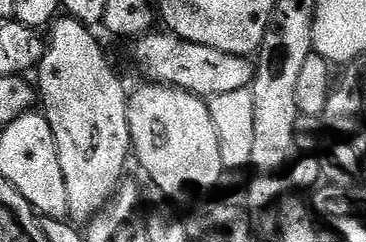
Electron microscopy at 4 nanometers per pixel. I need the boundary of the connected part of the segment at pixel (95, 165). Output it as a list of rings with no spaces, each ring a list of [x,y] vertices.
[[[62,16],[49,27],[48,33],[50,38],[48,34],[46,51],[36,67],[36,94],[40,99],[41,113],[46,115],[54,133],[56,156],[60,156],[60,172],[64,172],[64,185],[68,188],[69,217],[75,223],[85,224],[95,218],[118,191],[124,178],[122,173],[126,170],[126,161],[132,158],[126,111],[128,90],[122,87],[101,44],[94,39],[95,31],[91,27],[75,18]]]

